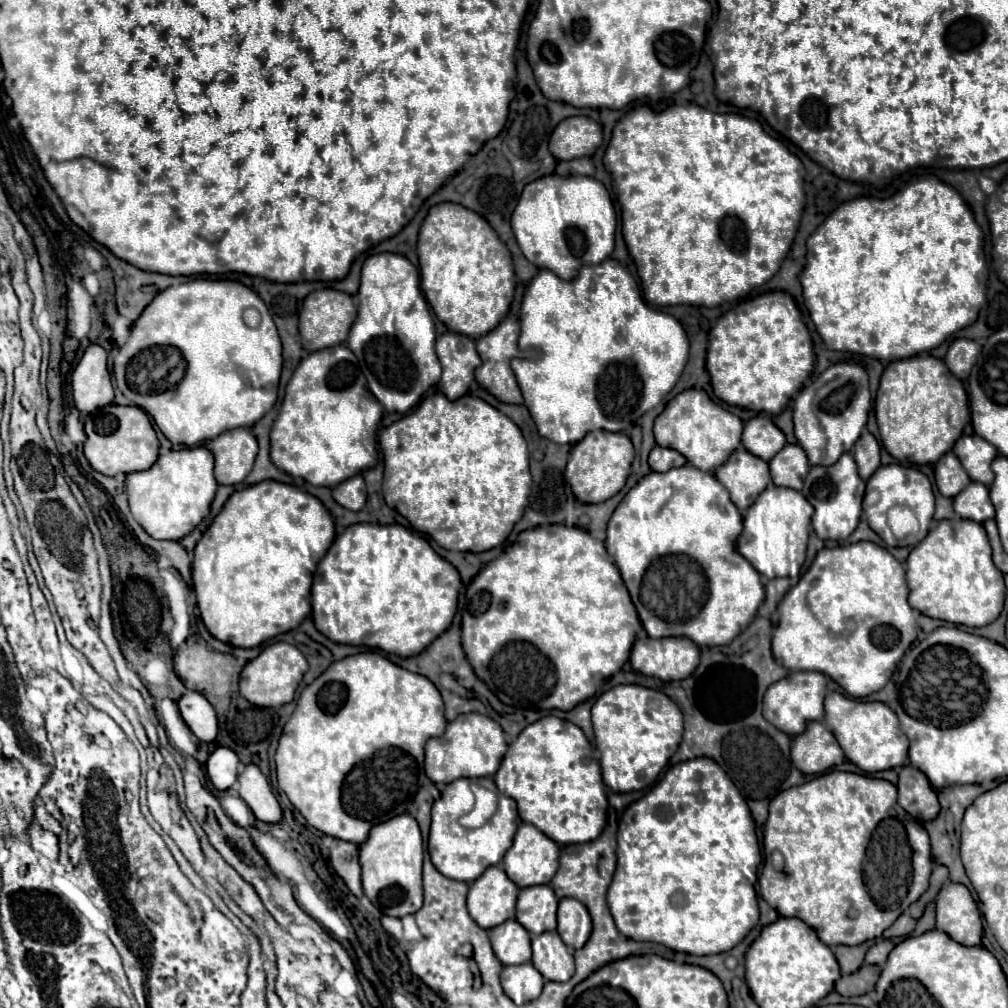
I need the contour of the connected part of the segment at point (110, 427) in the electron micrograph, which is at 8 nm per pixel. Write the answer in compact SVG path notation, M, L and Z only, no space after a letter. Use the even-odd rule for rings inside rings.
M109 404L103 406L99 412L93 412L85 418L85 458L89 464L105 474L105 476L117 476L117 474L131 474L147 470L155 464L157 452L159 452L159 440L153 430L153 424L137 406L117 406Z

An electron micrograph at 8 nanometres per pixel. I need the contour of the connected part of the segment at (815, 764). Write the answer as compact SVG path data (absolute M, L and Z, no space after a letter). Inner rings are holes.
M811 722L803 736L795 736L791 744L791 762L803 774L821 774L845 760L835 736L821 724Z

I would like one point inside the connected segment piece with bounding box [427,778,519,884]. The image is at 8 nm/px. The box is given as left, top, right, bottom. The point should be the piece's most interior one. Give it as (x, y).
(459, 853)

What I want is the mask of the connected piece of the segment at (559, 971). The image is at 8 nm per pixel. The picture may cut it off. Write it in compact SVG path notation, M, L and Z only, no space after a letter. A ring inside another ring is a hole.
M543 932L533 938L533 966L545 980L567 982L575 972L573 952L557 932Z

